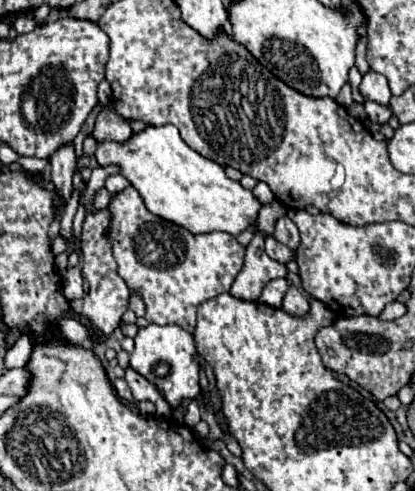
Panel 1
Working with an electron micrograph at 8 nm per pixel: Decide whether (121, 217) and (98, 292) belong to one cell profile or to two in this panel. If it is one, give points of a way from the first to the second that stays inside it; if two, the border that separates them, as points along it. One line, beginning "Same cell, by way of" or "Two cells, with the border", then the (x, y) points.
Two cells, with the border (108, 207), (111, 212), (109, 235), (112, 239), (112, 252), (118, 265), (118, 274), (124, 279), (126, 286), (128, 286), (131, 292)

